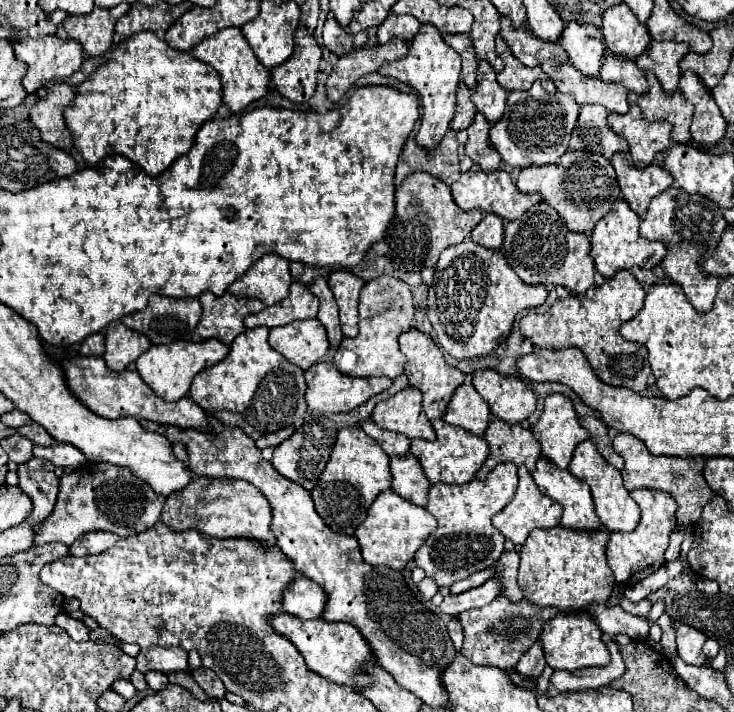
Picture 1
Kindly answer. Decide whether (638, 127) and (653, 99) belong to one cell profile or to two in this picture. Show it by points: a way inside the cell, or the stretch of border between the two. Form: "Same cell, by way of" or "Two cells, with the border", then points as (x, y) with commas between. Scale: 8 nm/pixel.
Two cells, with the border (631, 105), (637, 104), (637, 107), (641, 108), (641, 115), (644, 115), (644, 118), (650, 122), (658, 120), (669, 122), (673, 126), (672, 142)

